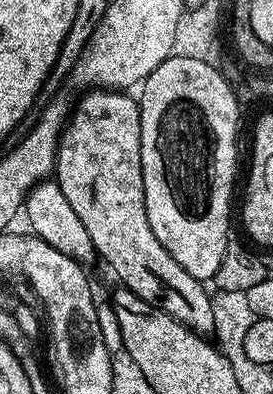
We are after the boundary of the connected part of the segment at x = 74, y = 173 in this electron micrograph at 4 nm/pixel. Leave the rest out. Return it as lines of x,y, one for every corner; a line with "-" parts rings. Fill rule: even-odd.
103,89
101,92
90,92
78,106
78,115
73,115
68,129
62,135
58,147
58,165
56,181
60,192
64,192
64,200
72,204
72,212
80,216
80,224
88,228
88,236
92,240
99,259
103,258
114,269
121,285
132,291
140,300
152,304
184,324
189,330
203,336
210,336
214,331
215,303
210,302
210,294
203,283
194,278
156,240
152,226
148,224
146,205
144,204
144,188
142,187
142,165
140,164
140,109
139,103
129,98
129,93

